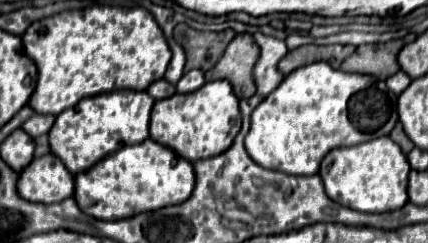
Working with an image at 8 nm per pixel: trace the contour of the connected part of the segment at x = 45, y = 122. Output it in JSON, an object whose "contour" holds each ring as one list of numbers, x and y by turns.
{"contour":[[35,114,35,116,31,116,31,118,23,124,23,130,25,130,31,138,37,138,37,136,47,134,53,124,55,124,55,116,41,116,41,114]]}

